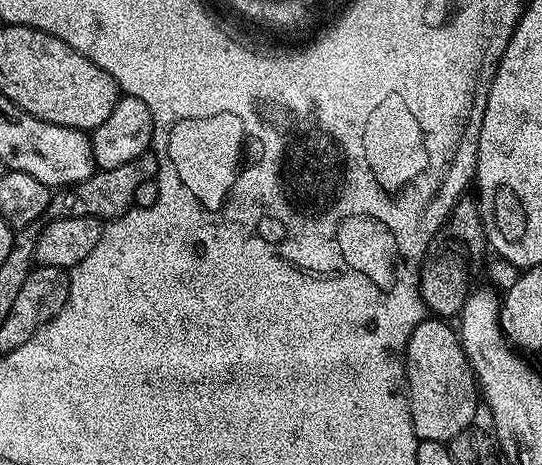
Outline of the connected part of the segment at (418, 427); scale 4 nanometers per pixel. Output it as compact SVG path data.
M425 318L418 326L412 328L408 345L404 351L404 375L406 377L406 395L410 406L410 418L416 431L417 441L429 440L439 444L447 444L462 430L473 427L476 416L476 400L478 404L478 385L476 373L472 371L472 363L464 352L464 344L460 341L459 331L452 328L447 319Z

